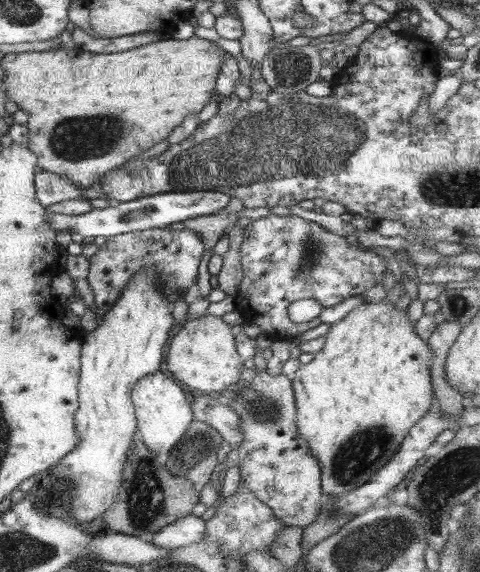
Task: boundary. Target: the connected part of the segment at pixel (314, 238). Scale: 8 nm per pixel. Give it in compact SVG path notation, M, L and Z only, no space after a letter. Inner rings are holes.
M270 213L267 217L253 220L244 229L244 235L240 247L244 276L235 296L235 304L237 304L235 309L243 316L246 323L259 325L262 333L268 337L277 335L283 337L283 340L290 340L318 327L322 323L319 319L306 323L293 323L289 319L289 305L299 299L315 299L323 309L334 307L345 299L361 295L381 284L389 264L385 257L375 251L363 250L358 245L349 243L345 236L335 234L319 223L293 214L284 217Z

